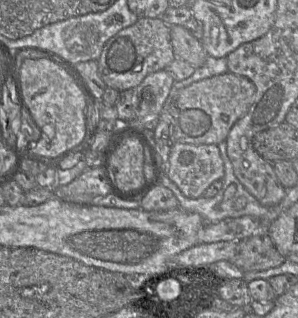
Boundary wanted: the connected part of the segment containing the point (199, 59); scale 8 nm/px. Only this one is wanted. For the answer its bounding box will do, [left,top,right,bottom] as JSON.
[169,25,208,69]

